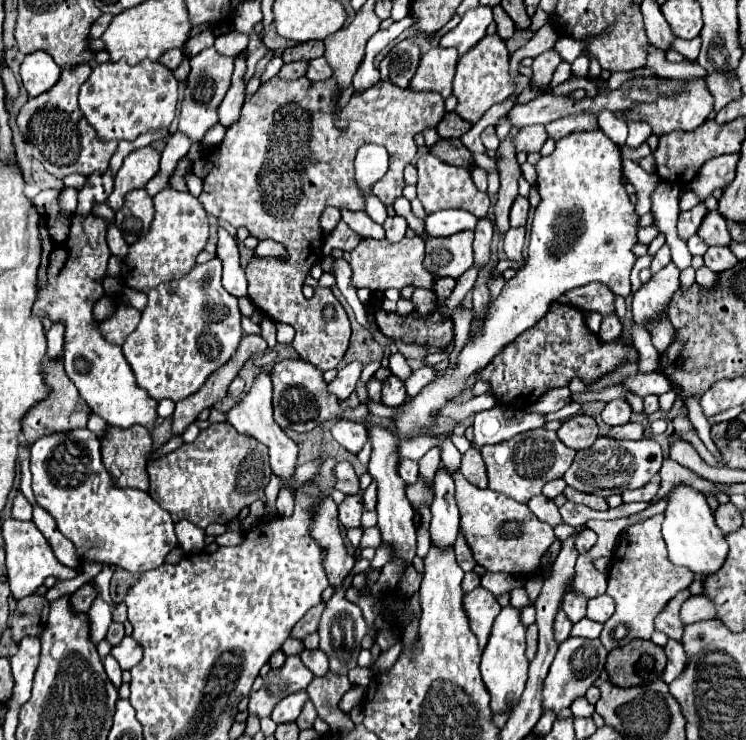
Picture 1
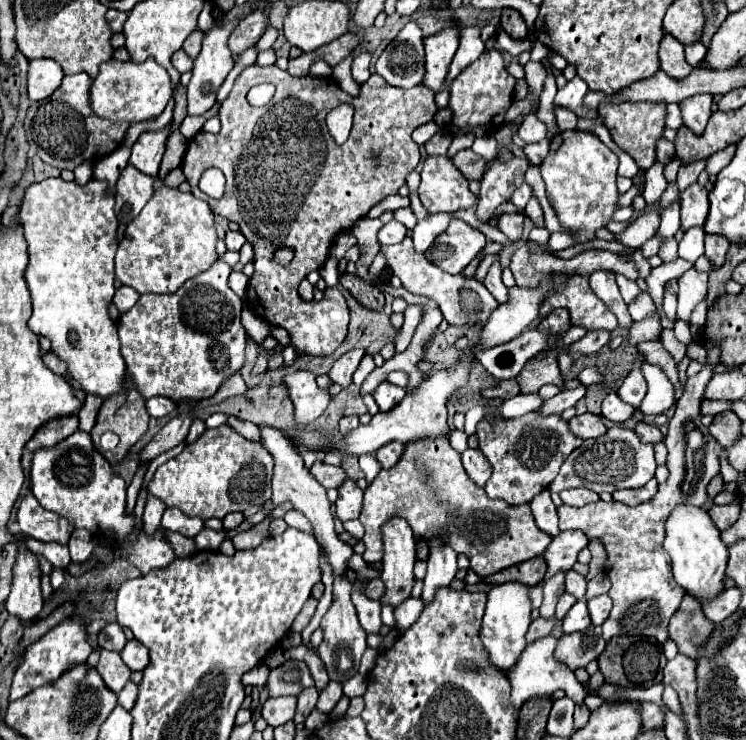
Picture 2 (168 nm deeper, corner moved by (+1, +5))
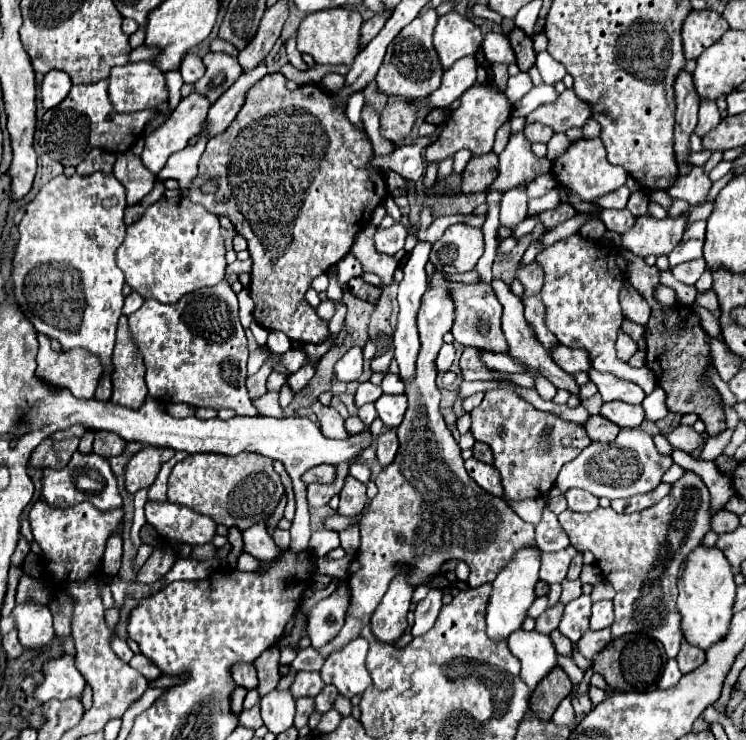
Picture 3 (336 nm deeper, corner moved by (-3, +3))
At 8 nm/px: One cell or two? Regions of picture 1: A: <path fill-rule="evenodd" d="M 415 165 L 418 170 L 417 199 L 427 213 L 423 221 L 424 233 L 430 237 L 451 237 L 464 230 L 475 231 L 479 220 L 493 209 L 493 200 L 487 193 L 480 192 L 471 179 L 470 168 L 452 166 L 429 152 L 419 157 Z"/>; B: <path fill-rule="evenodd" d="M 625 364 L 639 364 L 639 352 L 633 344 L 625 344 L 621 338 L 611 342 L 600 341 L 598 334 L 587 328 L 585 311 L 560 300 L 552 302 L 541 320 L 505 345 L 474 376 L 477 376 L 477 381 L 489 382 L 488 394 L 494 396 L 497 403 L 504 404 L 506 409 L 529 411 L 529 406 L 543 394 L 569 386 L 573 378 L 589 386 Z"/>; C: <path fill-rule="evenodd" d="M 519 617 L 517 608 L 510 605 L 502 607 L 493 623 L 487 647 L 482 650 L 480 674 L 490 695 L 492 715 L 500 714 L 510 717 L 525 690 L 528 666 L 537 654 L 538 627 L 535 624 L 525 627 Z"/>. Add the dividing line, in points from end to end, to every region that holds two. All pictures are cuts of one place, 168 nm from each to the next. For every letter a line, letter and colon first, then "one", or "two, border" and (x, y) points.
A: two, border (427, 215), (438, 209), (459, 208), (473, 213), (479, 219)
B: one
C: two, border (526, 627), (525, 656), (529, 663)

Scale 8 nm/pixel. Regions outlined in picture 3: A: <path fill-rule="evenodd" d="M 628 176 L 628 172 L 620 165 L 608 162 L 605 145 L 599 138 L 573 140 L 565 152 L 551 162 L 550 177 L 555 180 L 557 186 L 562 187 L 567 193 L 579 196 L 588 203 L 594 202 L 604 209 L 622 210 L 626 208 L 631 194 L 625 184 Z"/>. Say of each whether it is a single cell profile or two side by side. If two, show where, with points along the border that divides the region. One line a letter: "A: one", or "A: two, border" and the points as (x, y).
A: two, border (625, 184), (603, 194), (594, 202)

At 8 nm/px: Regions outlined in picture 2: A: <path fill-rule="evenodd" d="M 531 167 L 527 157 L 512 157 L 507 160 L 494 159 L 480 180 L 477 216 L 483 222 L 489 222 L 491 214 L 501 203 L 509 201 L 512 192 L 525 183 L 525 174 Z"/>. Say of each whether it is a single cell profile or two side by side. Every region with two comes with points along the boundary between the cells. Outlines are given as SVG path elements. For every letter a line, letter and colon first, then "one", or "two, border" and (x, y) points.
A: one

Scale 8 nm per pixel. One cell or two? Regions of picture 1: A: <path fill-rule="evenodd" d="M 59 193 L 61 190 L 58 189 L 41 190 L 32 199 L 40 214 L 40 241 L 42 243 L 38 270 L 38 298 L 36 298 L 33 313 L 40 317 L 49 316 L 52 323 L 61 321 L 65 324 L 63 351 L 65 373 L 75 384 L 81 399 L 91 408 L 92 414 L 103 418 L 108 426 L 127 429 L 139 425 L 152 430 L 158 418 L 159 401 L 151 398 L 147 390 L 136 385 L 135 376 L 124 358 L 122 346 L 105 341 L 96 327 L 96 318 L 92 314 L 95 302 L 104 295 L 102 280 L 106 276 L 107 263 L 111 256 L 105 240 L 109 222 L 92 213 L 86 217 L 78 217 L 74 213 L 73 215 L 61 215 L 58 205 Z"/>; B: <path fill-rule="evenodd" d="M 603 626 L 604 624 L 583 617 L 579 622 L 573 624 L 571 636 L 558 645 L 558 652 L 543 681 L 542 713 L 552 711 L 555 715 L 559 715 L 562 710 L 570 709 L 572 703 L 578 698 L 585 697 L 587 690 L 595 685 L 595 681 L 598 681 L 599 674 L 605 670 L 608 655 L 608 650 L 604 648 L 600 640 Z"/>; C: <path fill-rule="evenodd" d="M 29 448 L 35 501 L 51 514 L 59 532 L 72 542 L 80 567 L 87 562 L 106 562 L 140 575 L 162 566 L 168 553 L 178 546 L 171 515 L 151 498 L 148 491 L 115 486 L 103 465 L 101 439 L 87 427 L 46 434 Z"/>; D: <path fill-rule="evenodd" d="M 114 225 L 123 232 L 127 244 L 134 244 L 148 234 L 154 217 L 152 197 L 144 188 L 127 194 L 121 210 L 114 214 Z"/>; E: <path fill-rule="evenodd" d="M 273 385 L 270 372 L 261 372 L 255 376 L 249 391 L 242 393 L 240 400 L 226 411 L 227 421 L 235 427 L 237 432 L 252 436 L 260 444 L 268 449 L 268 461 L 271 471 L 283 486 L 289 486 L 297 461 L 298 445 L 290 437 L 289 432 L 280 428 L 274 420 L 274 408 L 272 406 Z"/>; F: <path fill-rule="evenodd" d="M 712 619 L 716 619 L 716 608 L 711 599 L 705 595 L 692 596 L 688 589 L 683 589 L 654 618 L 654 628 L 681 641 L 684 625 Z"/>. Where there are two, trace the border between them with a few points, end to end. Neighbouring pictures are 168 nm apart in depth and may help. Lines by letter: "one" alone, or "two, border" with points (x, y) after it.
A: one
B: two, border (571, 636), (596, 637), (599, 639)
C: one
D: one
E: one
F: two, border (691, 596), (681, 605), (678, 612), (678, 618), (683, 625)

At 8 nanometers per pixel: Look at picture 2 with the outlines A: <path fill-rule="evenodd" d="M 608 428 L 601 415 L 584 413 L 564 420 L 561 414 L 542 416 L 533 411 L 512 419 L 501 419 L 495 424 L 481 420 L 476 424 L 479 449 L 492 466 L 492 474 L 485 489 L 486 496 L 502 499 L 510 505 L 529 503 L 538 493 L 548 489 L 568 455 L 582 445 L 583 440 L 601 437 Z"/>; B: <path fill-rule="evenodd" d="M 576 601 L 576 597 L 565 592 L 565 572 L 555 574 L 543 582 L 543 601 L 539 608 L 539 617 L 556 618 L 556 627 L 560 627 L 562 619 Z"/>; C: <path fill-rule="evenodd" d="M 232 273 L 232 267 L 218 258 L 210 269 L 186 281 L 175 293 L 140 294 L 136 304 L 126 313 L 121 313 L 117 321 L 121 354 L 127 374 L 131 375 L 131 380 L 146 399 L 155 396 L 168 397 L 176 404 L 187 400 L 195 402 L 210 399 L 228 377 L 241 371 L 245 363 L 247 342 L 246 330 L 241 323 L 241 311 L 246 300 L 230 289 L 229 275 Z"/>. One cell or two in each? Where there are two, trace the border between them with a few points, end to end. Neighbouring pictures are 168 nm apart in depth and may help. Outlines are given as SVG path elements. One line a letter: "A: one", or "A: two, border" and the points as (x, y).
A: two, border (569, 420), (569, 430), (582, 440)
B: two, border (564, 591), (556, 602), (554, 608), (555, 617)
C: one

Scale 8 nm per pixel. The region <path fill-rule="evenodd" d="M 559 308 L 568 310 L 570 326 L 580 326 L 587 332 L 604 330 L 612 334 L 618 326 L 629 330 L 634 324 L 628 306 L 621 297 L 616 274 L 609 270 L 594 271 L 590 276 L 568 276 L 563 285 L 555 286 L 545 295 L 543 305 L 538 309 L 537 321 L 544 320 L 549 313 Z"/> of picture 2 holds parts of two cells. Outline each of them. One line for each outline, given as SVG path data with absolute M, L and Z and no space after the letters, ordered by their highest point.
M598 270L589 276L590 288L610 308L618 319L619 327L629 330L634 321L629 313L628 306L622 299L616 281L616 274L609 270Z
M568 276L563 285L555 286L545 295L537 321L559 308L568 310L570 326L580 326L587 332L604 330L612 334L619 326L615 314L590 288L589 276Z

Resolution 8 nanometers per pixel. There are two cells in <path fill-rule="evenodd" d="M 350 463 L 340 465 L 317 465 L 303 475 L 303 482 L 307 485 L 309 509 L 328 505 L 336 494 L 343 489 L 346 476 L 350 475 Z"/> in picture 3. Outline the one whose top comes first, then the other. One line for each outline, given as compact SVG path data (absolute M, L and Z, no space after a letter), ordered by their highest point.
M342 463L340 465L337 465L337 479L334 480L333 484L307 485L307 504L309 509L328 505L328 501L331 500L331 497L340 493L340 490L343 489L346 476L350 475L349 464L350 463Z
M317 465L317 467L309 469L303 475L303 482L306 485L329 485L333 484L335 479L337 479L337 466L335 465Z

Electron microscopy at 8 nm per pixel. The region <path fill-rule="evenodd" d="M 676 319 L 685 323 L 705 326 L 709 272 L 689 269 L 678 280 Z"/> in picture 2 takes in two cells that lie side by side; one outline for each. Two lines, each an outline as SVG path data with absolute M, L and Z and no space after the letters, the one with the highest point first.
M689 269L678 280L678 288L676 319L690 324L692 311L694 311L696 305L707 298L709 272Z
M705 299L696 305L694 311L692 311L690 324L705 326L707 312L707 300Z

